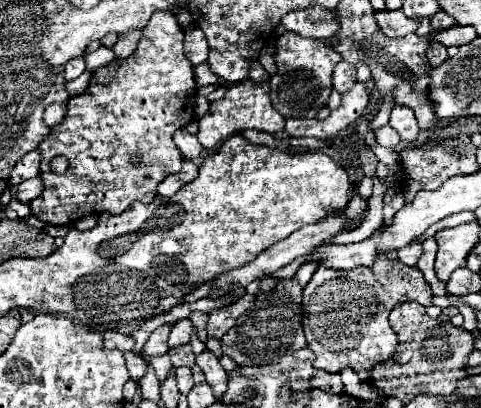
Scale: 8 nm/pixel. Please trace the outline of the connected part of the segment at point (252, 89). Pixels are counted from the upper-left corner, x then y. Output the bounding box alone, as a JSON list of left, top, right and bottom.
[199,80,285,150]

